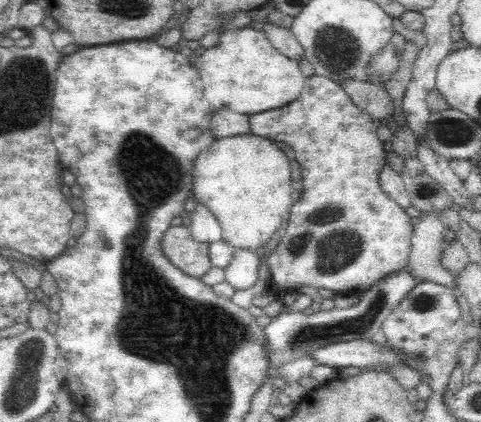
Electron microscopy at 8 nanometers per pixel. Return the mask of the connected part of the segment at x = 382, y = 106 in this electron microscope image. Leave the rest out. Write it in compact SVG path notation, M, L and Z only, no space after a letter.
M349 78L338 82L352 102L373 119L387 120L393 114L394 105L387 88L374 85L361 78Z

